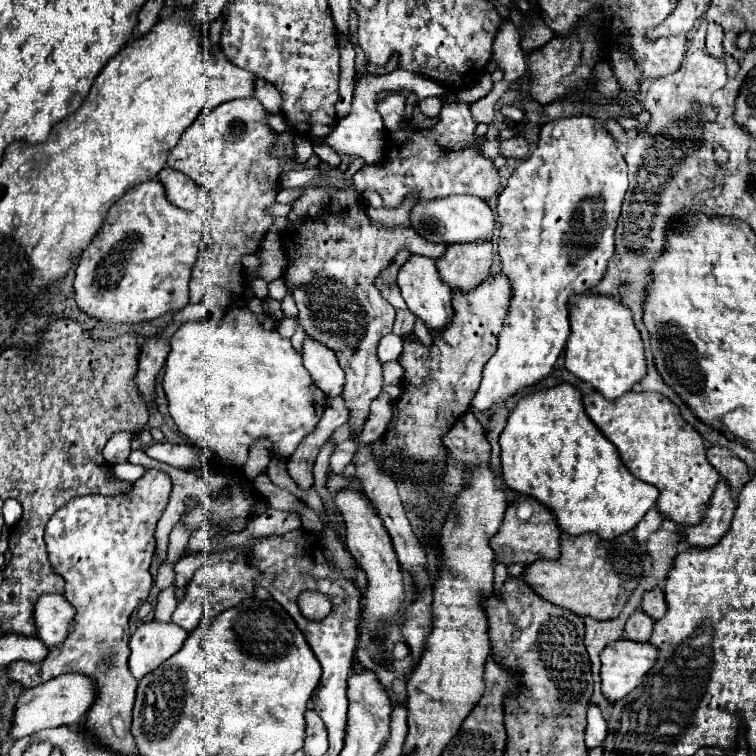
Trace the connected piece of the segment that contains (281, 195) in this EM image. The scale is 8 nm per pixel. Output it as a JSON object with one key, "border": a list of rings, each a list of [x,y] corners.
{"border":[[[280,188],[278,192],[278,202],[284,202],[284,204],[292,204],[296,202],[300,196],[302,196],[304,188]]]}

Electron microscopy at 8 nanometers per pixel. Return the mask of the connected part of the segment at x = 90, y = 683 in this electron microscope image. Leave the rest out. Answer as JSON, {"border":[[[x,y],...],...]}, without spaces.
{"border":[[[74,672],[56,676],[54,680],[48,680],[46,684],[28,688],[18,698],[18,706],[14,712],[14,726],[10,730],[10,736],[18,740],[44,728],[78,724],[82,722],[82,716],[86,716],[86,712],[90,710],[90,704],[94,704],[94,680],[90,680],[90,676],[82,676]]]}

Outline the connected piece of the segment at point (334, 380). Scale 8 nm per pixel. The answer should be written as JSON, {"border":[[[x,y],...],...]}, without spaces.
{"border":[[[308,336],[304,338],[302,344],[302,356],[304,356],[304,366],[314,378],[316,386],[326,392],[326,396],[340,396],[342,394],[342,384],[344,384],[344,372],[338,366],[338,358],[330,348],[324,344],[318,344],[316,340],[310,340]]]}

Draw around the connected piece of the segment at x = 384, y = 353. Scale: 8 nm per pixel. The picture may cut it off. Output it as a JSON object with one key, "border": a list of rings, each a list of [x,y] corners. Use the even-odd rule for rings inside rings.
{"border":[[[386,334],[380,344],[378,344],[378,358],[382,362],[390,362],[390,360],[398,360],[402,354],[402,338],[396,334]]]}

